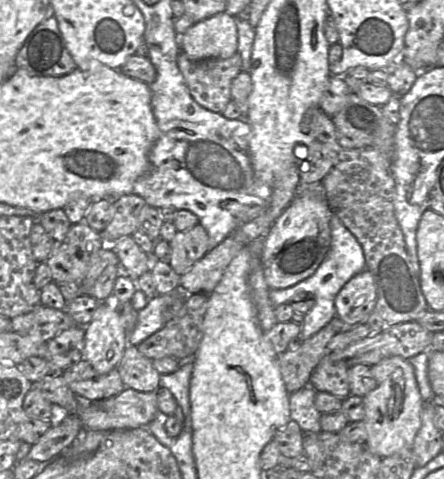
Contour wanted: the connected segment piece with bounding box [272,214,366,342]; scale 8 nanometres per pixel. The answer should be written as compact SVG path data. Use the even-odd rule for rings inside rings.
M334 214L331 216L330 229L330 248L317 270L311 276L293 286L283 289L273 289L274 292L272 292L275 300L275 307L282 303L290 303L291 297L300 292L306 292L313 295L315 303L313 307L305 314L302 321L301 331L299 333L299 339L301 342L317 333L336 316L334 303L336 295L353 276L366 269L365 257L361 245L355 236Z

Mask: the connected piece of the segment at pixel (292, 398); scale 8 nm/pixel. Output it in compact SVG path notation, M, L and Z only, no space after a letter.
M306 385L289 395L290 417L303 432L319 433L321 413L316 409L314 401L316 390Z

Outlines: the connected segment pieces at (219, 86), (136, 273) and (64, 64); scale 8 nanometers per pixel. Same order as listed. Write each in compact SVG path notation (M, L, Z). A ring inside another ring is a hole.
M180 51L177 57L178 68L184 78L192 98L203 108L222 114L231 100L232 80L242 70L242 59L236 51L226 59L208 58L193 60Z
M123 236L113 244L113 250L119 258L120 272L137 280L143 273L150 270L154 259L141 250L132 236Z
M55 16L44 19L27 36L15 65L39 76L63 76L76 68Z

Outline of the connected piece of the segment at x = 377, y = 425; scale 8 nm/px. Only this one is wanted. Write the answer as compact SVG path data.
M393 356L371 366L376 387L363 397L367 429L366 445L379 457L389 457L401 450L412 448L421 427L424 401L421 397L415 370L408 359Z

